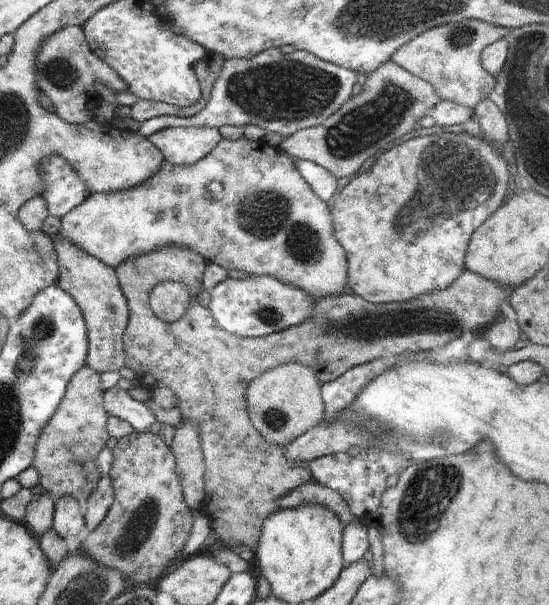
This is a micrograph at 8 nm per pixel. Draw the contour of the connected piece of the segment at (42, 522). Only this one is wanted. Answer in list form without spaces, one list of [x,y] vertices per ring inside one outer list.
[[[38,486],[34,489],[32,499],[27,505],[22,523],[34,536],[40,538],[48,528],[53,527],[54,512],[55,501]]]

